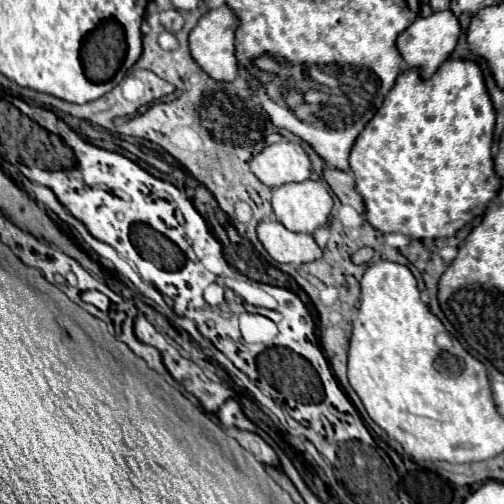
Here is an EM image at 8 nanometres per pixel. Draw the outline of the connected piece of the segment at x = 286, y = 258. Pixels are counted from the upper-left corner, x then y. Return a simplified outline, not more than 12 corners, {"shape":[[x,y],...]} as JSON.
{"shape":[[277,221],[257,233],[279,263],[303,265],[323,255],[313,235],[293,233]]}

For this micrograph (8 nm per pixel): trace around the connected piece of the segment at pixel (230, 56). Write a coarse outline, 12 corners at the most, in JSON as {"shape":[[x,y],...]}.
{"shape":[[205,13],[189,35],[193,59],[209,77],[233,81],[237,15]]}

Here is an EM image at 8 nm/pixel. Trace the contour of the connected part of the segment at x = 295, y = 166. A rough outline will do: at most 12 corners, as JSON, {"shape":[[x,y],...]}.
{"shape":[[293,141],[267,145],[251,171],[267,187],[305,181],[311,159]]}

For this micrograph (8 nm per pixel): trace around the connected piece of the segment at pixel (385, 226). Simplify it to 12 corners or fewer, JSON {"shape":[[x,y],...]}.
{"shape":[[475,61],[399,73],[349,165],[381,233],[451,237],[501,191]]}

